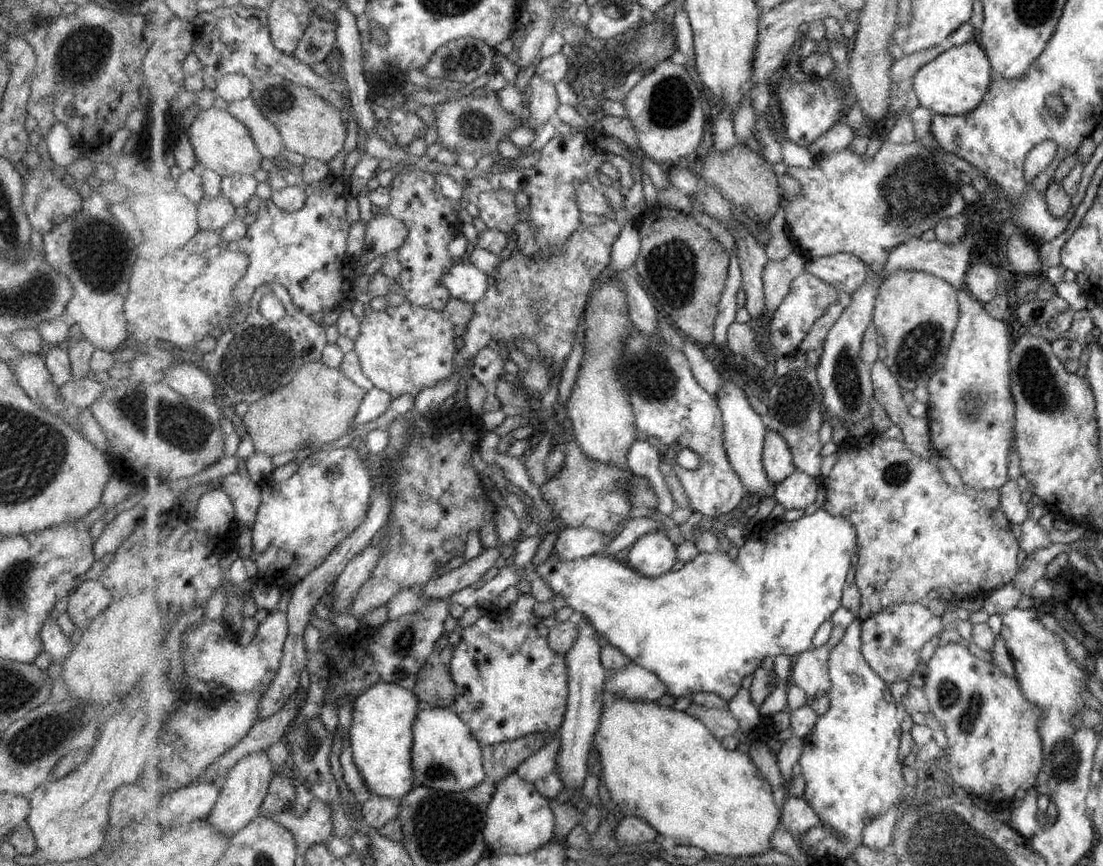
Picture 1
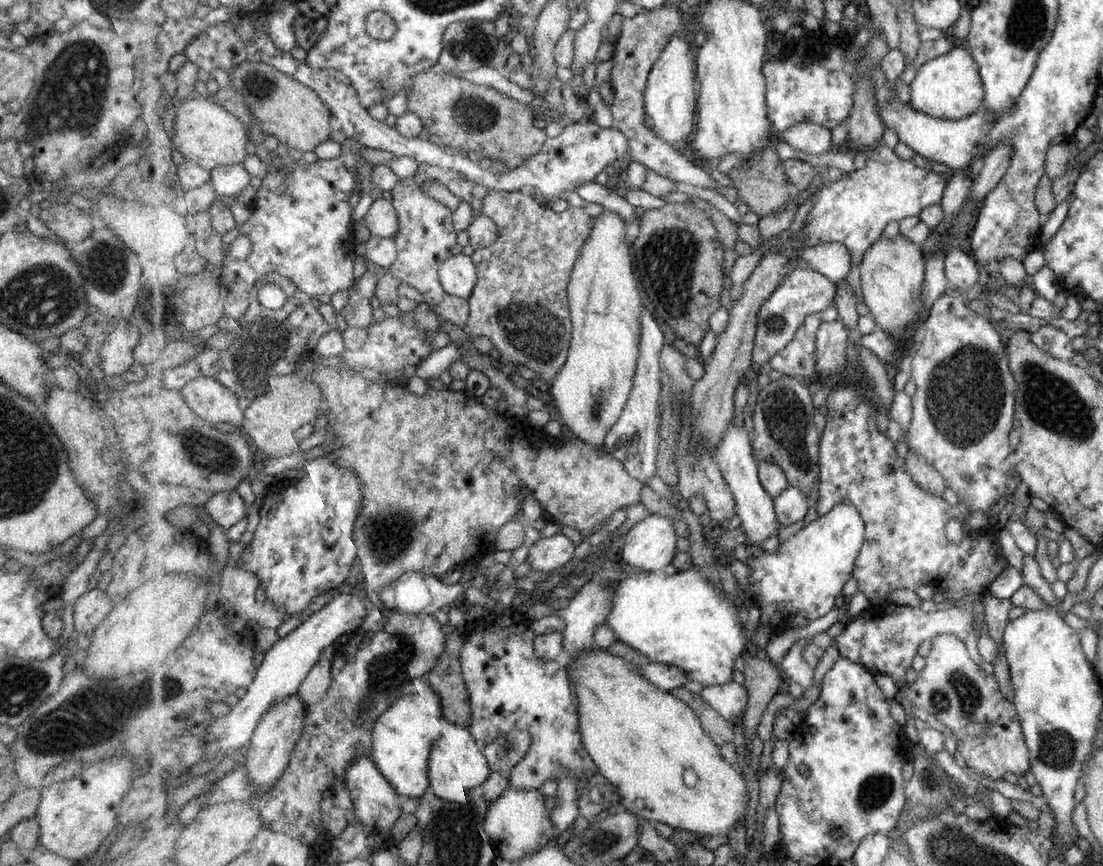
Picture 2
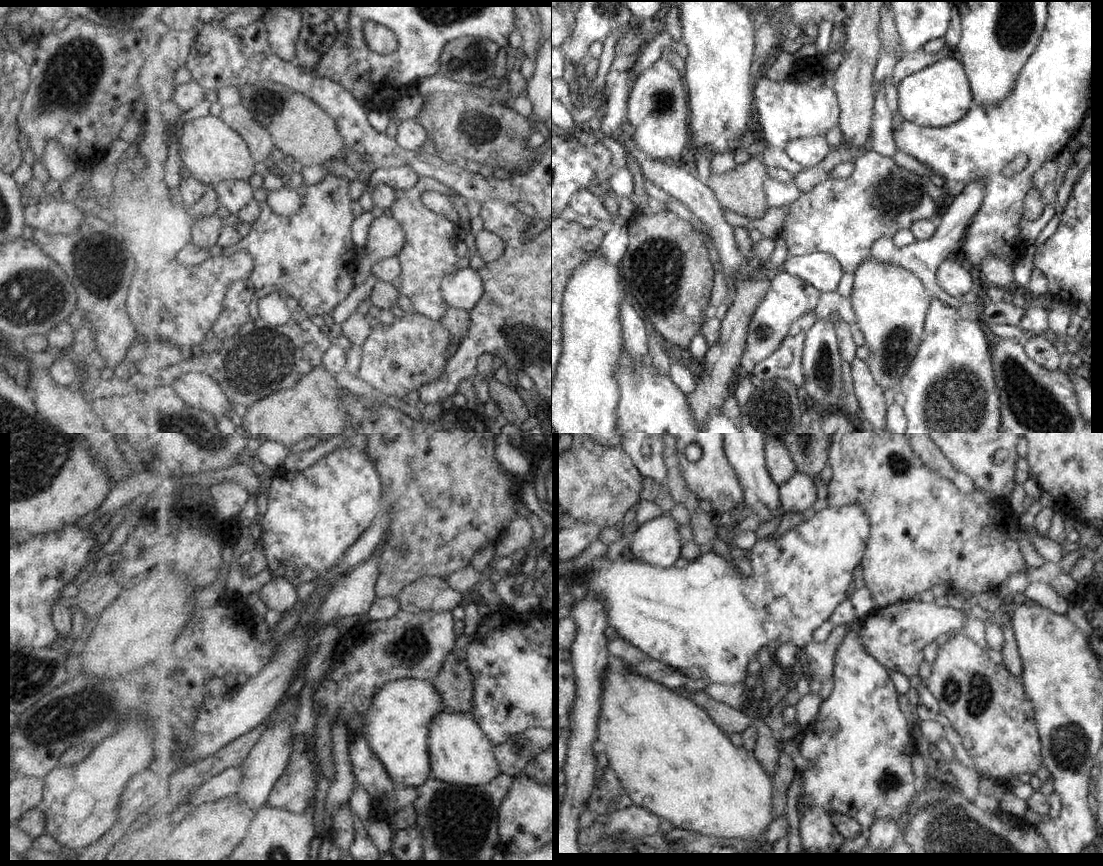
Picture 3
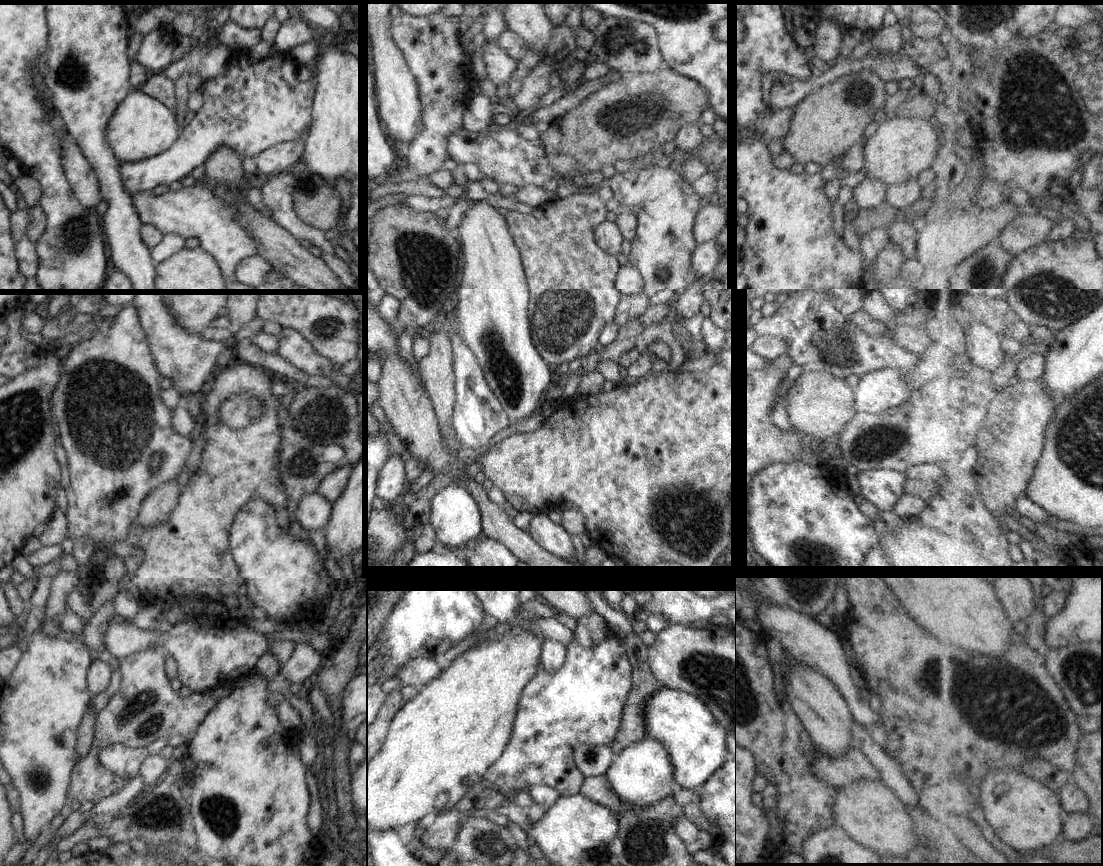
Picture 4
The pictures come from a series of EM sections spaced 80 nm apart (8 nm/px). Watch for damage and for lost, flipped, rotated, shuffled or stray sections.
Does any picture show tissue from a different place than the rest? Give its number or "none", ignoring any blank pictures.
none

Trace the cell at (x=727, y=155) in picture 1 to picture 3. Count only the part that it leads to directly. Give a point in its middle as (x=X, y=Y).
(x=742, y=191)

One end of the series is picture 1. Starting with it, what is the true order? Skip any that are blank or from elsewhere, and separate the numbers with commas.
1, 3, 2, 4

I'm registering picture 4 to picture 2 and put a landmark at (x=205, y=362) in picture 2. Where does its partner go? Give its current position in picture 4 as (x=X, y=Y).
(x=892, y=350)

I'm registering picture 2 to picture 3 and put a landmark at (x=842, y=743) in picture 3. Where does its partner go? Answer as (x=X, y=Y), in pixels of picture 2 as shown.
(x=832, y=749)

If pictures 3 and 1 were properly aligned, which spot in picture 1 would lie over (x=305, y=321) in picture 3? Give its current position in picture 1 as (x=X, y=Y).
(x=304, y=317)

